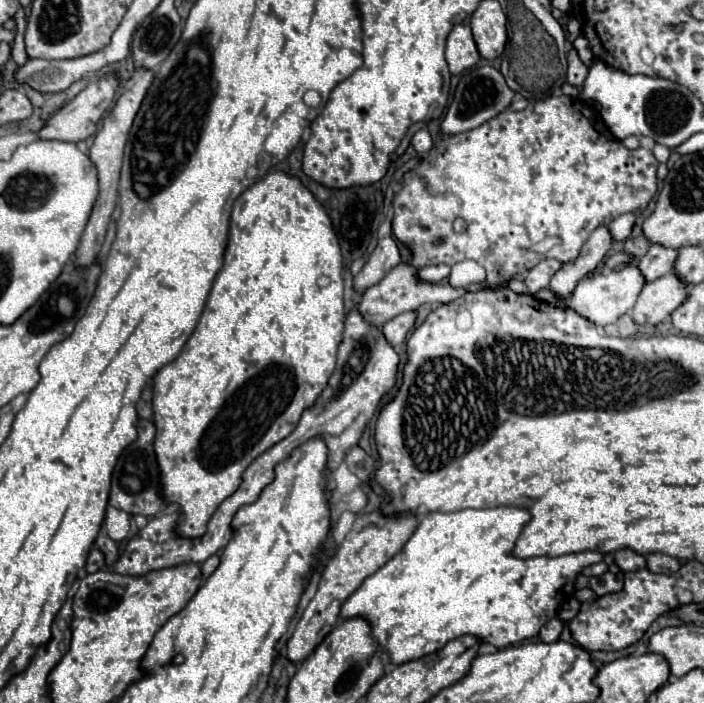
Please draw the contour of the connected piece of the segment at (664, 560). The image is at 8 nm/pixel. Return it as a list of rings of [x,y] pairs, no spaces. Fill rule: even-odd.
[[[648,554],[646,566],[650,572],[656,572],[656,574],[674,574],[680,568],[680,562],[664,554]]]

